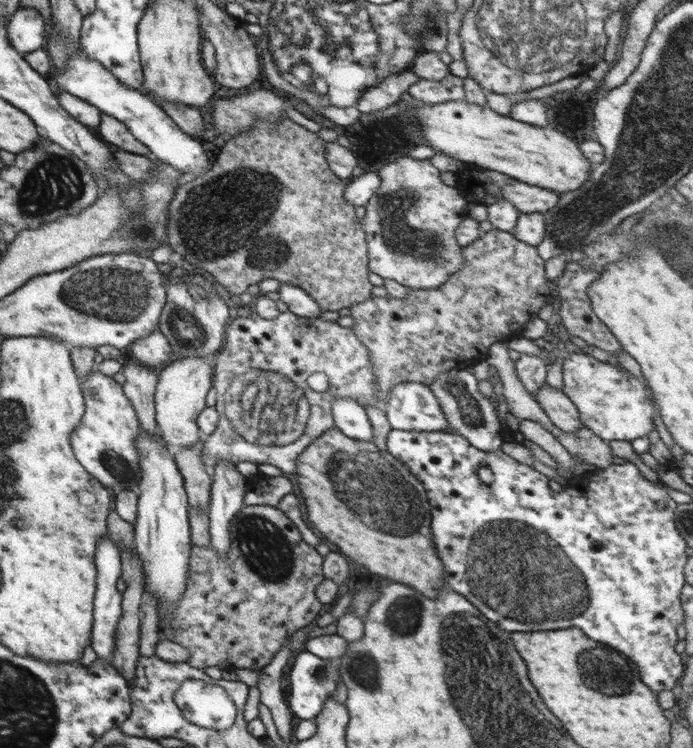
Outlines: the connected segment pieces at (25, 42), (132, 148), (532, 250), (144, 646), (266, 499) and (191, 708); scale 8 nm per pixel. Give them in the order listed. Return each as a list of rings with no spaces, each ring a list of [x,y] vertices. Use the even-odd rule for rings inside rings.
[[[21,6],[8,22],[8,38],[21,55],[45,48],[45,20],[34,8]]]
[[[101,113],[98,127],[99,136],[110,145],[116,145],[118,148],[134,154],[141,154],[147,157],[152,155],[150,149],[130,132],[126,124],[113,116]]]
[[[492,229],[482,238],[463,248],[465,266],[439,288],[410,289],[404,299],[387,296],[373,297],[350,308],[350,317],[356,322],[351,328],[361,343],[368,347],[370,361],[377,374],[378,400],[382,403],[390,397],[392,387],[406,382],[420,382],[430,386],[438,374],[452,368],[464,368],[472,364],[480,354],[486,356],[495,342],[507,342],[516,336],[520,328],[537,318],[540,310],[555,300],[546,285],[545,261],[537,254],[537,248],[515,239],[514,235]]]
[[[146,592],[143,604],[140,605],[140,610],[145,614],[141,622],[140,655],[150,657],[154,654],[156,644],[162,639],[159,632],[158,607],[157,598],[152,592]]]
[[[258,472],[248,480],[243,506],[268,505],[278,507],[278,502],[294,492],[294,484],[284,475],[265,476]]]
[[[186,680],[174,694],[174,702],[184,710],[186,720],[211,730],[226,730],[234,725],[237,708],[221,686],[203,680]]]

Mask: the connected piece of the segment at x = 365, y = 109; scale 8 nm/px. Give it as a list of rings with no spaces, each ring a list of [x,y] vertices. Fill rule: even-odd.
[[[409,73],[385,77],[376,86],[365,88],[355,107],[363,115],[384,110],[384,108],[388,108],[388,106],[398,102],[400,96],[404,92],[408,92],[408,88],[420,79],[420,77]]]

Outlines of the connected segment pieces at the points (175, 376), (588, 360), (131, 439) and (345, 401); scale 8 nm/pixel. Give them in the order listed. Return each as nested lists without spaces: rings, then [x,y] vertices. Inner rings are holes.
[[[175,357],[162,370],[156,371],[158,383],[156,387],[155,419],[161,430],[161,436],[172,450],[192,448],[203,439],[200,427],[196,422],[198,414],[206,408],[206,394],[212,388],[212,368],[214,358]]]
[[[575,349],[569,351],[570,356],[564,359],[561,367],[564,372],[562,391],[580,411],[584,427],[608,442],[646,437],[656,428],[654,416],[658,406],[651,400],[652,392],[642,382],[626,370],[618,370],[617,366]]]
[[[98,370],[82,382],[86,412],[71,441],[76,456],[88,473],[104,486],[140,494],[138,486],[142,475],[136,438],[142,433],[142,424],[134,403],[128,398],[123,386]]]
[[[336,398],[332,402],[334,426],[348,438],[373,442],[374,432],[368,419],[368,412],[354,398]]]

